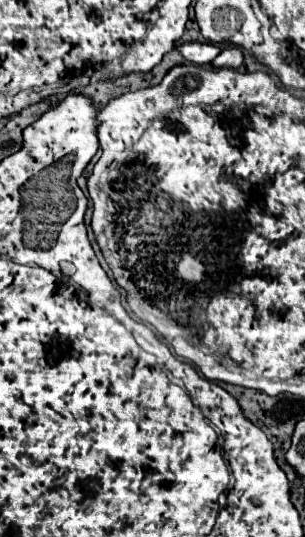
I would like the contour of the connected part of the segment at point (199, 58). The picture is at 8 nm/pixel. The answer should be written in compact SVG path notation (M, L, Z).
M184 42L178 46L178 50L188 62L194 64L210 64L222 52L220 46L210 42Z

